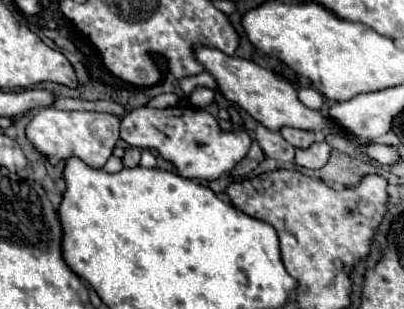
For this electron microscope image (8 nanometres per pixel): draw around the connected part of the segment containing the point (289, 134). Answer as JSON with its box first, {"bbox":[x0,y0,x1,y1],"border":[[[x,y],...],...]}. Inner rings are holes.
{"bbox":[280,128,320,148],"border":[[[280,128],[280,134],[284,136],[286,142],[290,142],[294,148],[306,148],[312,142],[318,142],[320,136],[316,132],[308,132],[308,130],[298,130],[298,128]]]}

